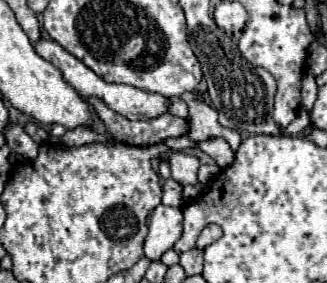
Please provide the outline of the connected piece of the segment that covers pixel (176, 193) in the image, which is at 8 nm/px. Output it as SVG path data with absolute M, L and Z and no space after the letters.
M168 179L168 181L164 183L162 203L164 203L164 205L170 205L170 207L180 207L180 205L182 205L182 187L180 187L174 179Z

